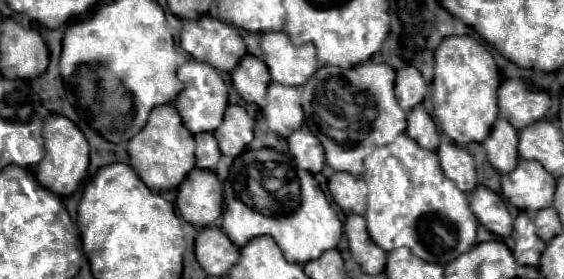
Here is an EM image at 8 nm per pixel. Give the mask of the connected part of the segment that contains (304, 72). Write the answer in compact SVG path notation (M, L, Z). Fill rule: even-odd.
M285 32L263 34L261 50L271 80L283 86L303 86L319 68L315 46L293 46Z

